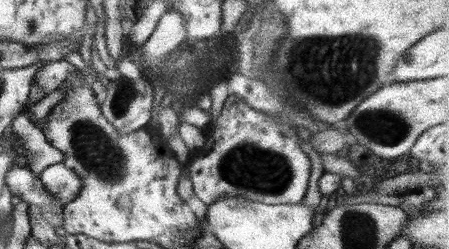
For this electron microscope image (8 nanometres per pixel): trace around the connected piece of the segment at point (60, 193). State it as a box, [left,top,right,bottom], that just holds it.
[39,163,83,205]

